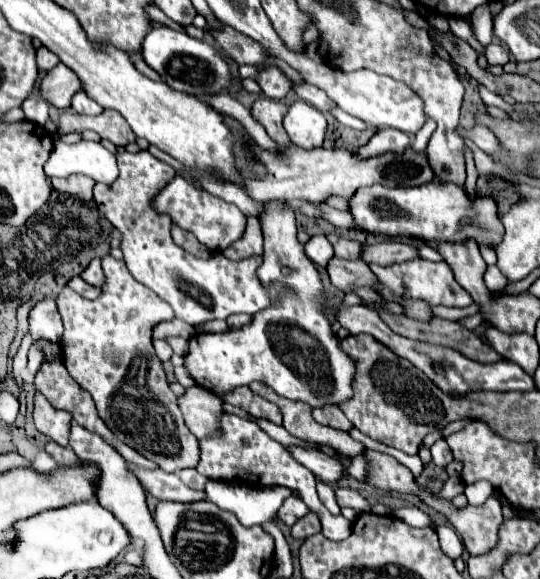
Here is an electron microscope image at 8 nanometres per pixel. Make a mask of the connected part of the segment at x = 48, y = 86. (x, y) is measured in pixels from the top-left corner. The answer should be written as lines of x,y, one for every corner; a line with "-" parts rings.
62,62
58,66
54,66
50,72
46,72
46,76
40,80
40,96
60,108
66,110
70,106
70,98
82,88
78,76
66,68

